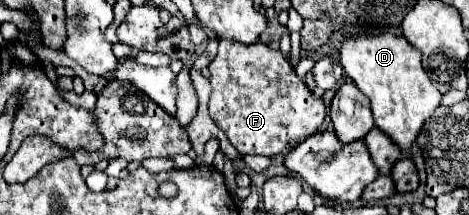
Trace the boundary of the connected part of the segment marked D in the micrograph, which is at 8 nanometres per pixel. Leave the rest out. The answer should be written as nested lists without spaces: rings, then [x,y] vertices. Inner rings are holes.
[[[355,34],[343,40],[339,56],[345,74],[369,98],[375,126],[391,136],[393,142],[397,142],[397,146],[407,152],[415,142],[423,122],[441,104],[441,92],[427,76],[421,64],[421,52],[403,36]]]

